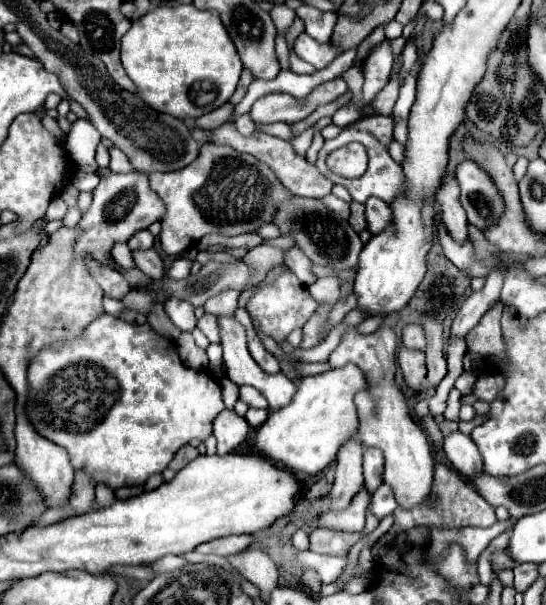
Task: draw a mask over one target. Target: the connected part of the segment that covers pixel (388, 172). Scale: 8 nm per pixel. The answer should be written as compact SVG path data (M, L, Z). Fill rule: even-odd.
M353 126L343 128L343 132L341 132L335 140L325 140L325 144L323 144L321 152L319 152L319 158L317 158L317 168L321 170L321 174L325 174L325 176L327 176L329 180L333 180L335 184L345 186L345 188L349 190L351 198L357 200L357 202L365 202L369 196L377 196L377 198L381 198L383 202L391 204L391 202L393 202L399 194L403 194L403 190L405 190L405 172L403 172L403 168L389 156L389 152L387 152L371 134L361 132L361 130L355 130ZM349 142L361 142L361 144L367 148L367 154L369 154L369 168L367 168L367 172L365 172L361 178L357 178L357 180L349 180L349 178L337 176L337 174L333 174L333 172L327 168L327 164L325 164L325 158L327 158L327 154L333 152L333 148L341 148L341 146L345 146L345 144L349 144Z

